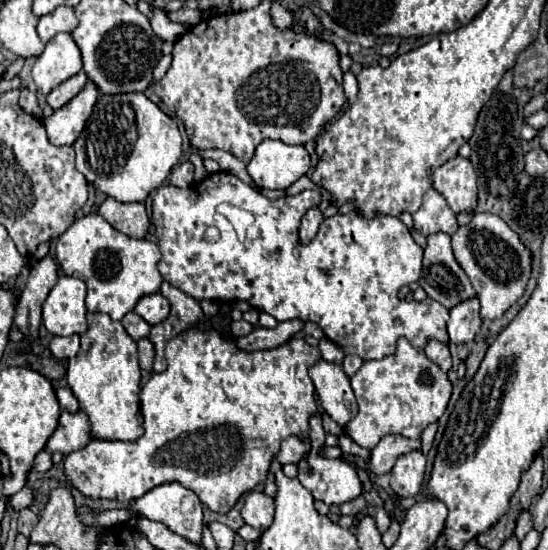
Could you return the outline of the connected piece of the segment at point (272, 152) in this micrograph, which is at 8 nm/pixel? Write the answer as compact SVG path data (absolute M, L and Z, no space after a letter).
M263 140L247 170L259 188L285 190L311 168L309 152L281 140Z

